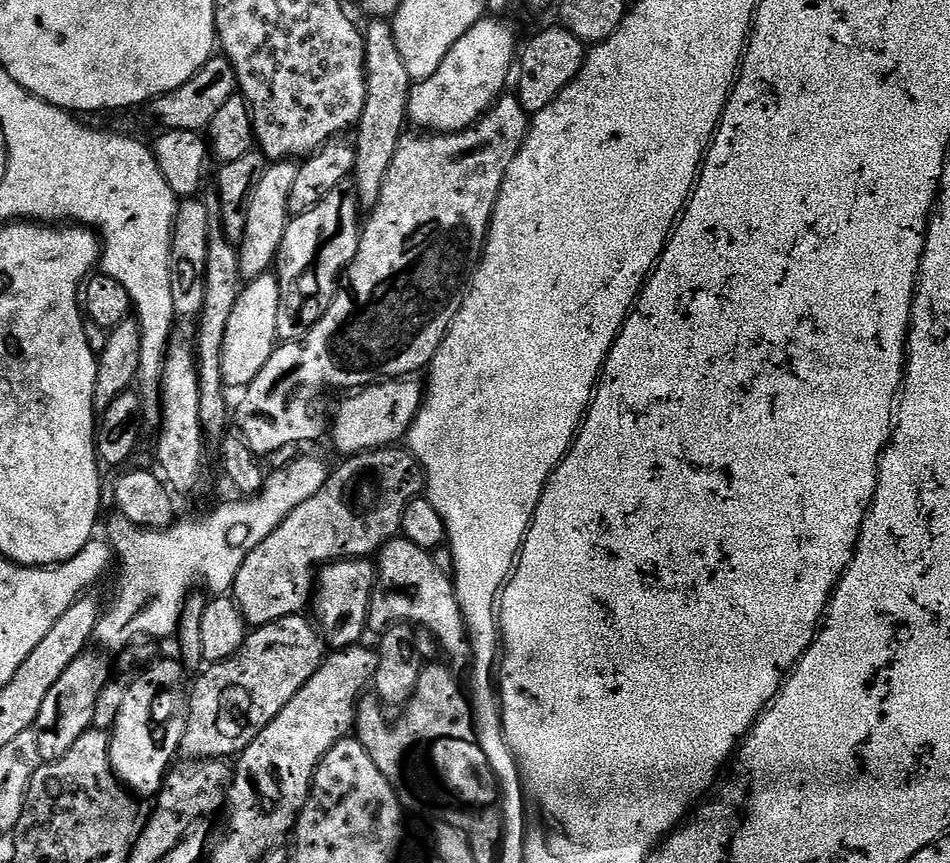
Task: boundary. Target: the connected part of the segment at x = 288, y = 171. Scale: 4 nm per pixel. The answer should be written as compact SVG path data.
M281 160L269 163L267 170L258 181L254 198L250 198L250 210L246 214L246 234L238 245L240 253L240 275L245 281L269 275L276 263L276 254L282 246L282 238L288 229L288 199L290 186L298 178L298 167L293 161Z

